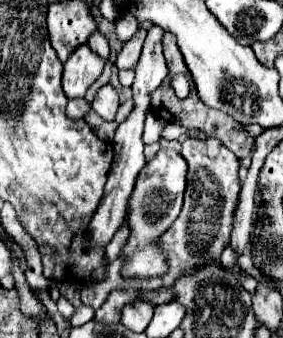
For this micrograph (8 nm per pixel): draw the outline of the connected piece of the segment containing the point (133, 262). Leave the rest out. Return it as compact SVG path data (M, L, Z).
M161 149L153 159L145 163L141 173L137 175L135 189L127 203L127 217L125 223L129 227L129 239L121 249L121 255L125 257L125 265L121 269L123 279L151 279L151 277L163 277L169 269L167 257L163 255L159 247L161 235L173 225L177 219L181 205L183 205L183 193L185 193L185 171L187 163L181 159L181 155L175 149Z

